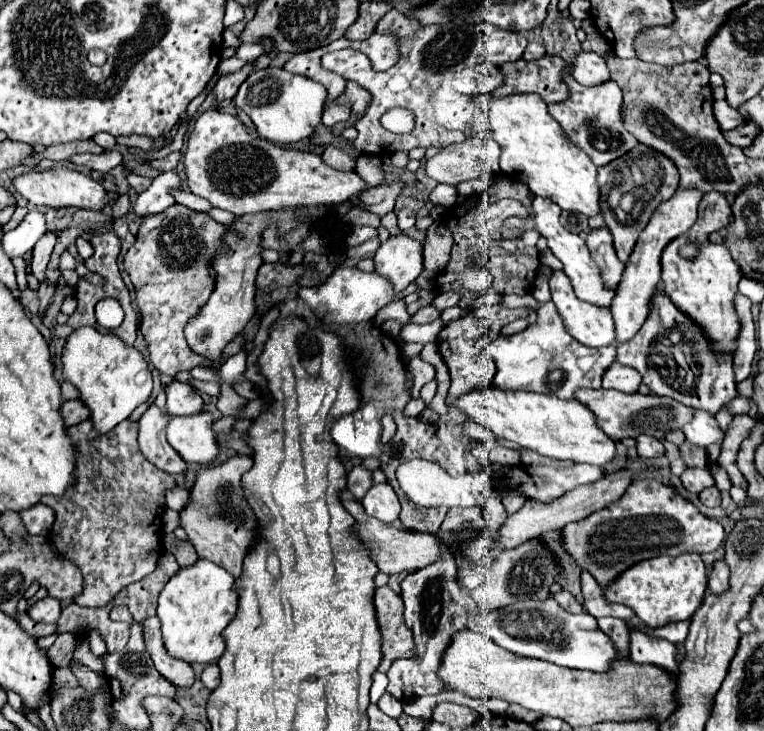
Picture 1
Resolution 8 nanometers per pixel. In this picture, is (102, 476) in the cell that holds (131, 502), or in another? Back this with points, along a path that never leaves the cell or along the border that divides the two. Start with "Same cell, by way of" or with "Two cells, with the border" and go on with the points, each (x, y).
Same cell, by way of (116, 490)

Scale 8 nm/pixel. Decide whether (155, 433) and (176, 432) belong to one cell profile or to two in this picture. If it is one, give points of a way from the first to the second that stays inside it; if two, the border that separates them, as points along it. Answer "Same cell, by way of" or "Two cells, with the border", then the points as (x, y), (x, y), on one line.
Two cells, with the border (170, 416), (170, 421), (166, 430), (167, 441), (173, 446), (173, 449), (175, 449), (175, 451), (183, 458), (183, 461), (186, 461), (187, 463)

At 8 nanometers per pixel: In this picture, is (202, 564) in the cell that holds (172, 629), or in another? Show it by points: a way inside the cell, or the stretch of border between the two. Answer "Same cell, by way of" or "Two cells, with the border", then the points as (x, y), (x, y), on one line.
Same cell, by way of (195, 597)

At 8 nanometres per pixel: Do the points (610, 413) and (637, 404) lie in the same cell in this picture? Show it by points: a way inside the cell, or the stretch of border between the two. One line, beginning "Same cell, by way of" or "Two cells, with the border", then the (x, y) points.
Same cell, by way of (615, 402)

